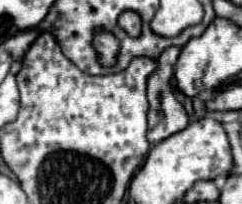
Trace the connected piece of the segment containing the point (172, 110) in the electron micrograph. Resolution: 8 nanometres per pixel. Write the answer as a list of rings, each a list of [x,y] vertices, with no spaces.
[[[169,46],[157,60],[157,70],[149,76],[147,82],[147,100],[149,100],[149,132],[147,140],[159,144],[161,140],[187,128],[189,118],[181,102],[175,98],[169,84],[173,76],[173,64],[177,62],[181,48]]]

